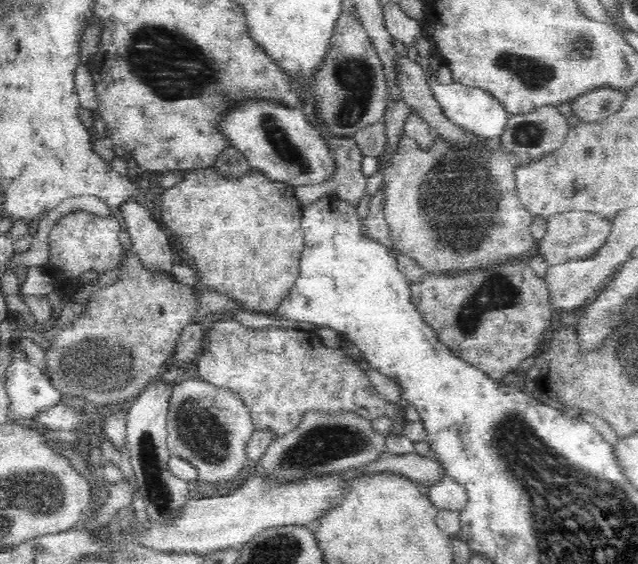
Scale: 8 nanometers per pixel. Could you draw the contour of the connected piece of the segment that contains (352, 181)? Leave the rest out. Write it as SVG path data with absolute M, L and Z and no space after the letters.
M335 137L326 142L329 142L331 154L337 162L337 170L331 176L331 182L327 184L294 187L295 197L301 203L302 209L321 197L331 195L356 206L365 192L369 179L362 172L362 161L365 156L353 137Z

